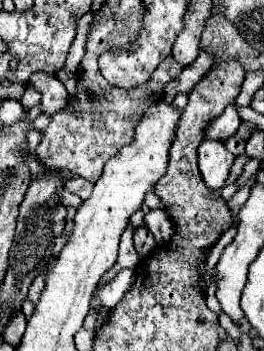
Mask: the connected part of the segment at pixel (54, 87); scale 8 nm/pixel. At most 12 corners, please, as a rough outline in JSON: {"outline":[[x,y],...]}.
{"outline":[[36,73],[30,85],[42,95],[42,115],[68,105],[68,91],[56,77]]}

